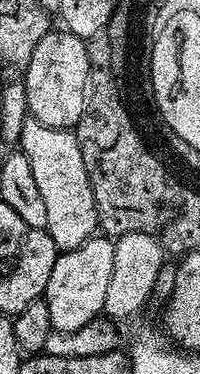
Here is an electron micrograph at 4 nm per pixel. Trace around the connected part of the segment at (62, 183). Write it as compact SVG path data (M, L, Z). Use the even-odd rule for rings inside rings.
M29 118L25 130L21 130L18 147L29 158L29 166L33 166L33 179L45 202L47 233L53 238L56 249L68 252L80 248L96 235L99 219L89 174L85 170L85 158L81 158L81 146L74 131L45 126Z

